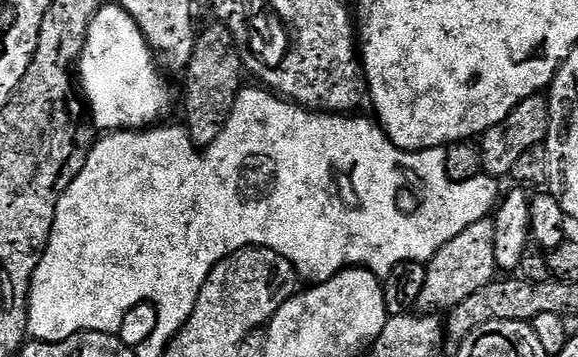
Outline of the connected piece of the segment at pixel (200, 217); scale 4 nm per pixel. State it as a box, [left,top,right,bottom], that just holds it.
[27,87,500,341]

